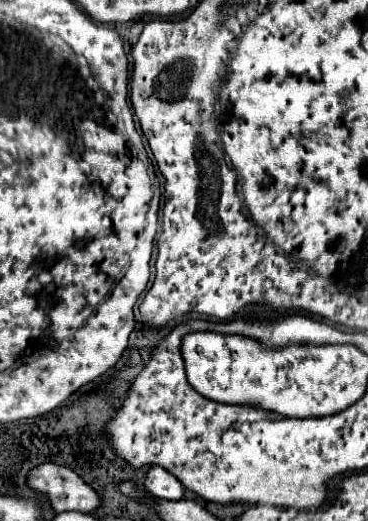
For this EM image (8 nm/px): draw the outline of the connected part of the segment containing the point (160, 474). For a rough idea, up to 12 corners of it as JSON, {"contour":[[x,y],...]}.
{"contour":[[153,465],[145,489],[159,499],[179,501],[183,485]]}

